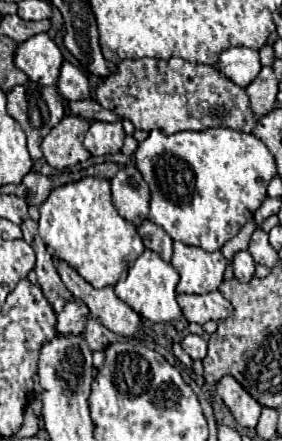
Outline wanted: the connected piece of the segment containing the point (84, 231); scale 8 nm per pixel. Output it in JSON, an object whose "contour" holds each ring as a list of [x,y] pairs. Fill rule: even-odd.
{"contour":[[[96,176],[58,186],[50,192],[48,200],[40,206],[40,236],[56,258],[68,262],[94,288],[116,286],[144,252],[136,226],[122,218],[112,204],[110,182]]]}

